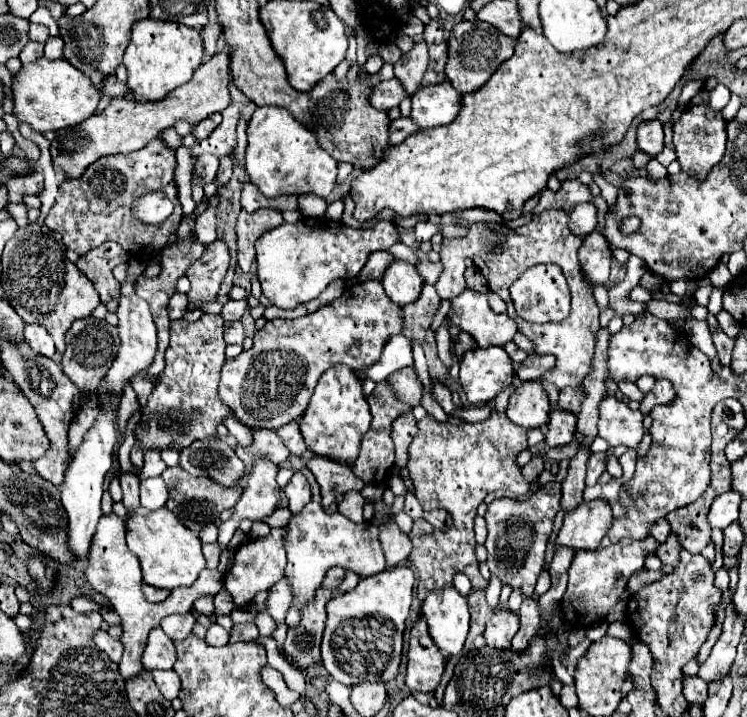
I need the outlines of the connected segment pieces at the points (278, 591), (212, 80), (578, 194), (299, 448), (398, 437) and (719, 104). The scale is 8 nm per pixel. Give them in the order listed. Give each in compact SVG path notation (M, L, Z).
M280 579L280 583L270 589L268 613L270 613L270 615L274 617L274 621L276 621L276 629L272 633L272 637L276 640L281 656L287 661L284 651L282 651L282 645L286 639L288 630L285 617L286 611L288 611L288 607L290 607L290 601L292 601L292 591L290 591L290 585L286 585L286 583L288 583L286 579Z
M224 49L216 53L206 63L198 65L192 79L178 89L170 91L162 101L136 101L128 97L114 97L110 105L88 117L86 121L78 123L70 129L60 129L56 133L56 139L50 143L50 149L54 149L54 165L64 169L70 179L80 177L88 165L92 165L96 159L104 155L118 155L118 153L132 153L148 145L152 139L158 139L162 131L174 127L176 121L184 119L190 125L198 125L202 119L210 117L212 113L224 111L230 105L230 93L228 93L228 81L230 81L230 69L228 69L228 55L230 49Z
M566 179L562 181L560 191L556 193L550 189L544 189L540 193L540 203L532 213L542 213L544 209L562 209L568 213L570 209L574 209L574 205L584 201L592 201L590 189L580 179Z
M292 421L292 423L284 425L284 427L280 427L278 435L282 437L282 441L286 441L286 447L290 449L292 455L302 455L306 451L306 443L304 443L304 437L300 433L298 421Z
M404 413L398 417L398 421L394 421L392 425L392 439L396 445L396 465L400 469L406 467L408 463L408 447L416 435L418 427L416 427L416 419L412 413Z
M719 83L712 91L709 92L708 105L716 111L721 111L729 102L731 92L724 85Z

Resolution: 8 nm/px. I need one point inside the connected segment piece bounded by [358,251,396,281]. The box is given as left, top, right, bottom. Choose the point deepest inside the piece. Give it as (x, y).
(374, 269)

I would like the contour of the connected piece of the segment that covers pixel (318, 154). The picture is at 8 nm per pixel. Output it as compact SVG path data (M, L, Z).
M258 107L248 121L246 133L246 171L264 197L312 193L326 199L330 195L338 173L336 161L324 149L318 149L314 135L290 113L286 113L286 109Z

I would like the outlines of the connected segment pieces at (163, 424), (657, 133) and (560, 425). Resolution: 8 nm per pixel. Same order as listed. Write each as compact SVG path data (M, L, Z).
M206 313L196 321L178 319L170 325L170 347L166 349L166 367L154 381L154 391L148 395L146 405L140 409L142 419L140 427L136 427L134 435L144 451L148 449L184 449L192 441L198 439L212 439L216 437L216 425L222 423L230 415L230 407L218 397L218 383L220 383L220 371L226 361L226 341L222 337L224 333L224 319L222 315Z
M652 119L652 121L642 121L638 125L638 133L636 133L636 145L640 151L648 153L650 157L656 157L658 153L662 153L664 149L664 131L662 131L662 123Z
M556 409L550 413L548 421L548 433L544 435L544 441L548 447L562 447L568 445L576 435L576 415L574 413L562 413L562 409Z

